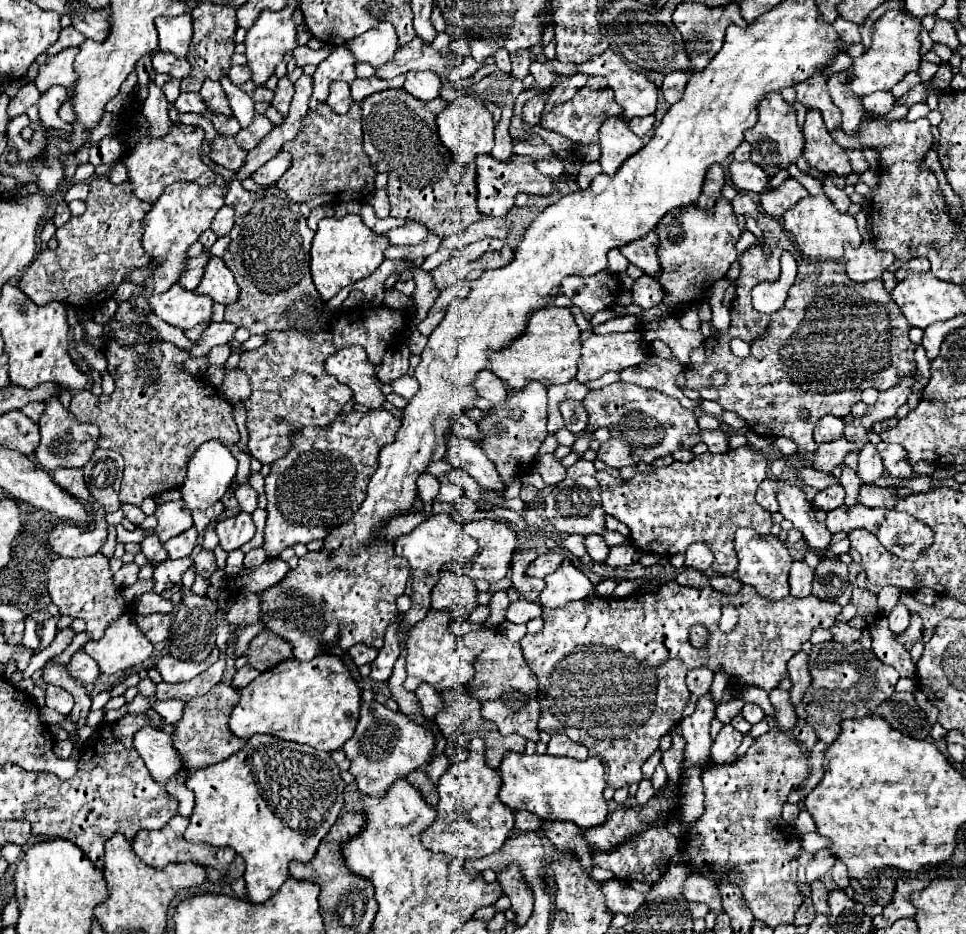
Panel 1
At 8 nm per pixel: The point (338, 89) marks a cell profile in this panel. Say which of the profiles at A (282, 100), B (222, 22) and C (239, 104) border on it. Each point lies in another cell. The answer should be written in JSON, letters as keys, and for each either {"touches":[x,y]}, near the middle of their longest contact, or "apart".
{"A":"apart","B":"apart","C":"apart"}

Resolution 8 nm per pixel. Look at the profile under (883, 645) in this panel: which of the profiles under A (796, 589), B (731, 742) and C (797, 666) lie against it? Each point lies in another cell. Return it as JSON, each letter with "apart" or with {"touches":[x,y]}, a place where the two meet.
{"A":"apart","B":"apart","C":"apart"}

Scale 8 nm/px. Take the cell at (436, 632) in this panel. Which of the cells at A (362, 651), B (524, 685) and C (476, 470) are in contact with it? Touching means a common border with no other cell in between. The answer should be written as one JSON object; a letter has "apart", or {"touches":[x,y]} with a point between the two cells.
{"A":"apart","B":{"touches":[472,663]},"C":"apart"}

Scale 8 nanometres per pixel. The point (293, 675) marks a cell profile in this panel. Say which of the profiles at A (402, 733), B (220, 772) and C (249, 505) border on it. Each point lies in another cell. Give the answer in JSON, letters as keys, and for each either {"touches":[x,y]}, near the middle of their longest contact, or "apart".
{"A":{"touches":[355,726]},"B":{"touches":[289,741]},"C":"apart"}

